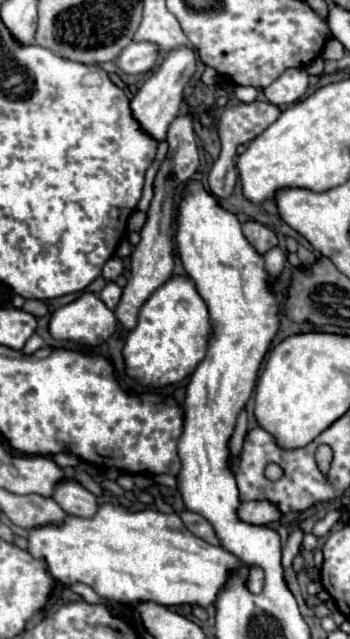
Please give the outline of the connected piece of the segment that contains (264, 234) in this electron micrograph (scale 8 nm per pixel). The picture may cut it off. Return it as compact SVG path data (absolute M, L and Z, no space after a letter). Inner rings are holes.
M246 221L246 223L242 225L242 233L244 233L244 237L248 239L248 243L250 243L260 255L264 255L266 251L270 251L272 247L278 245L276 235L274 235L266 225L262 225L262 223L258 223L258 221Z

